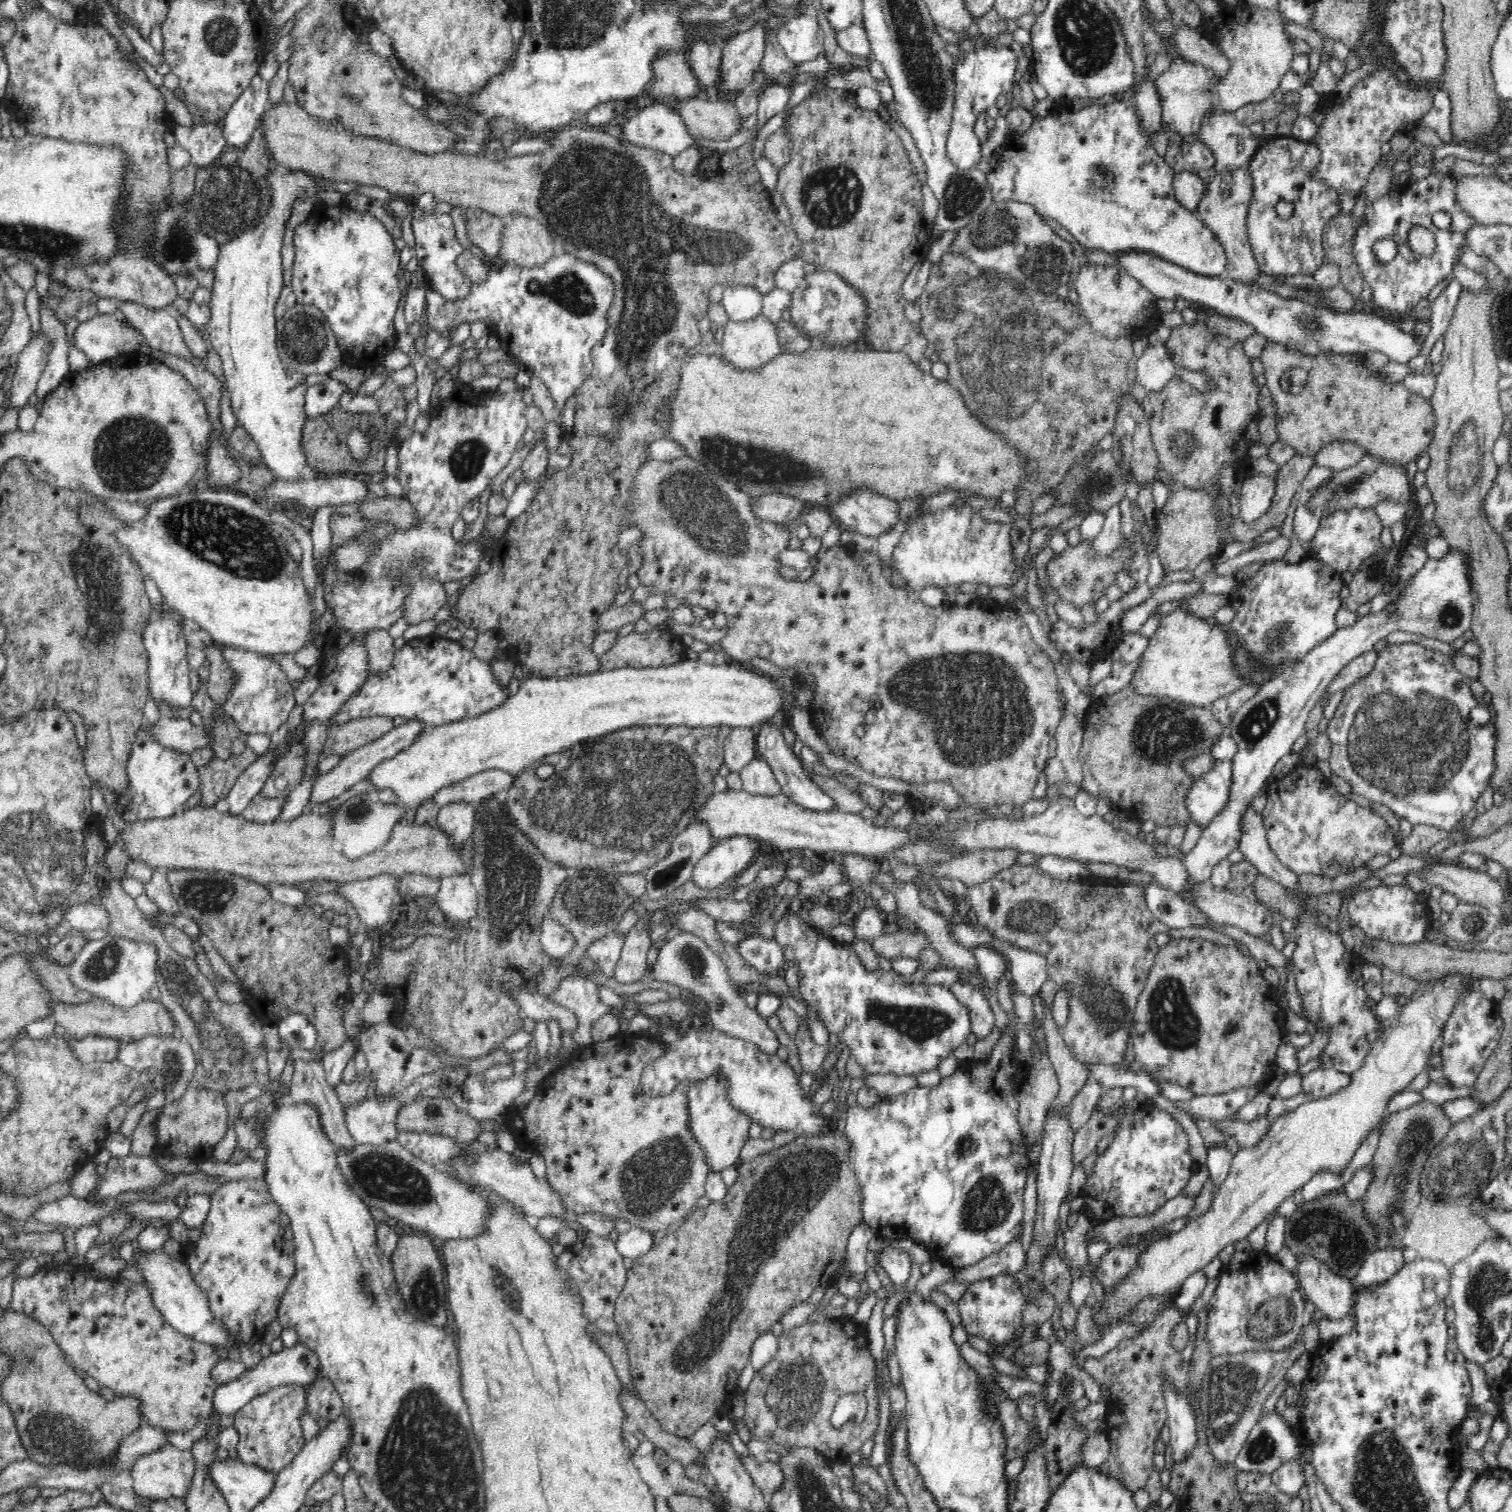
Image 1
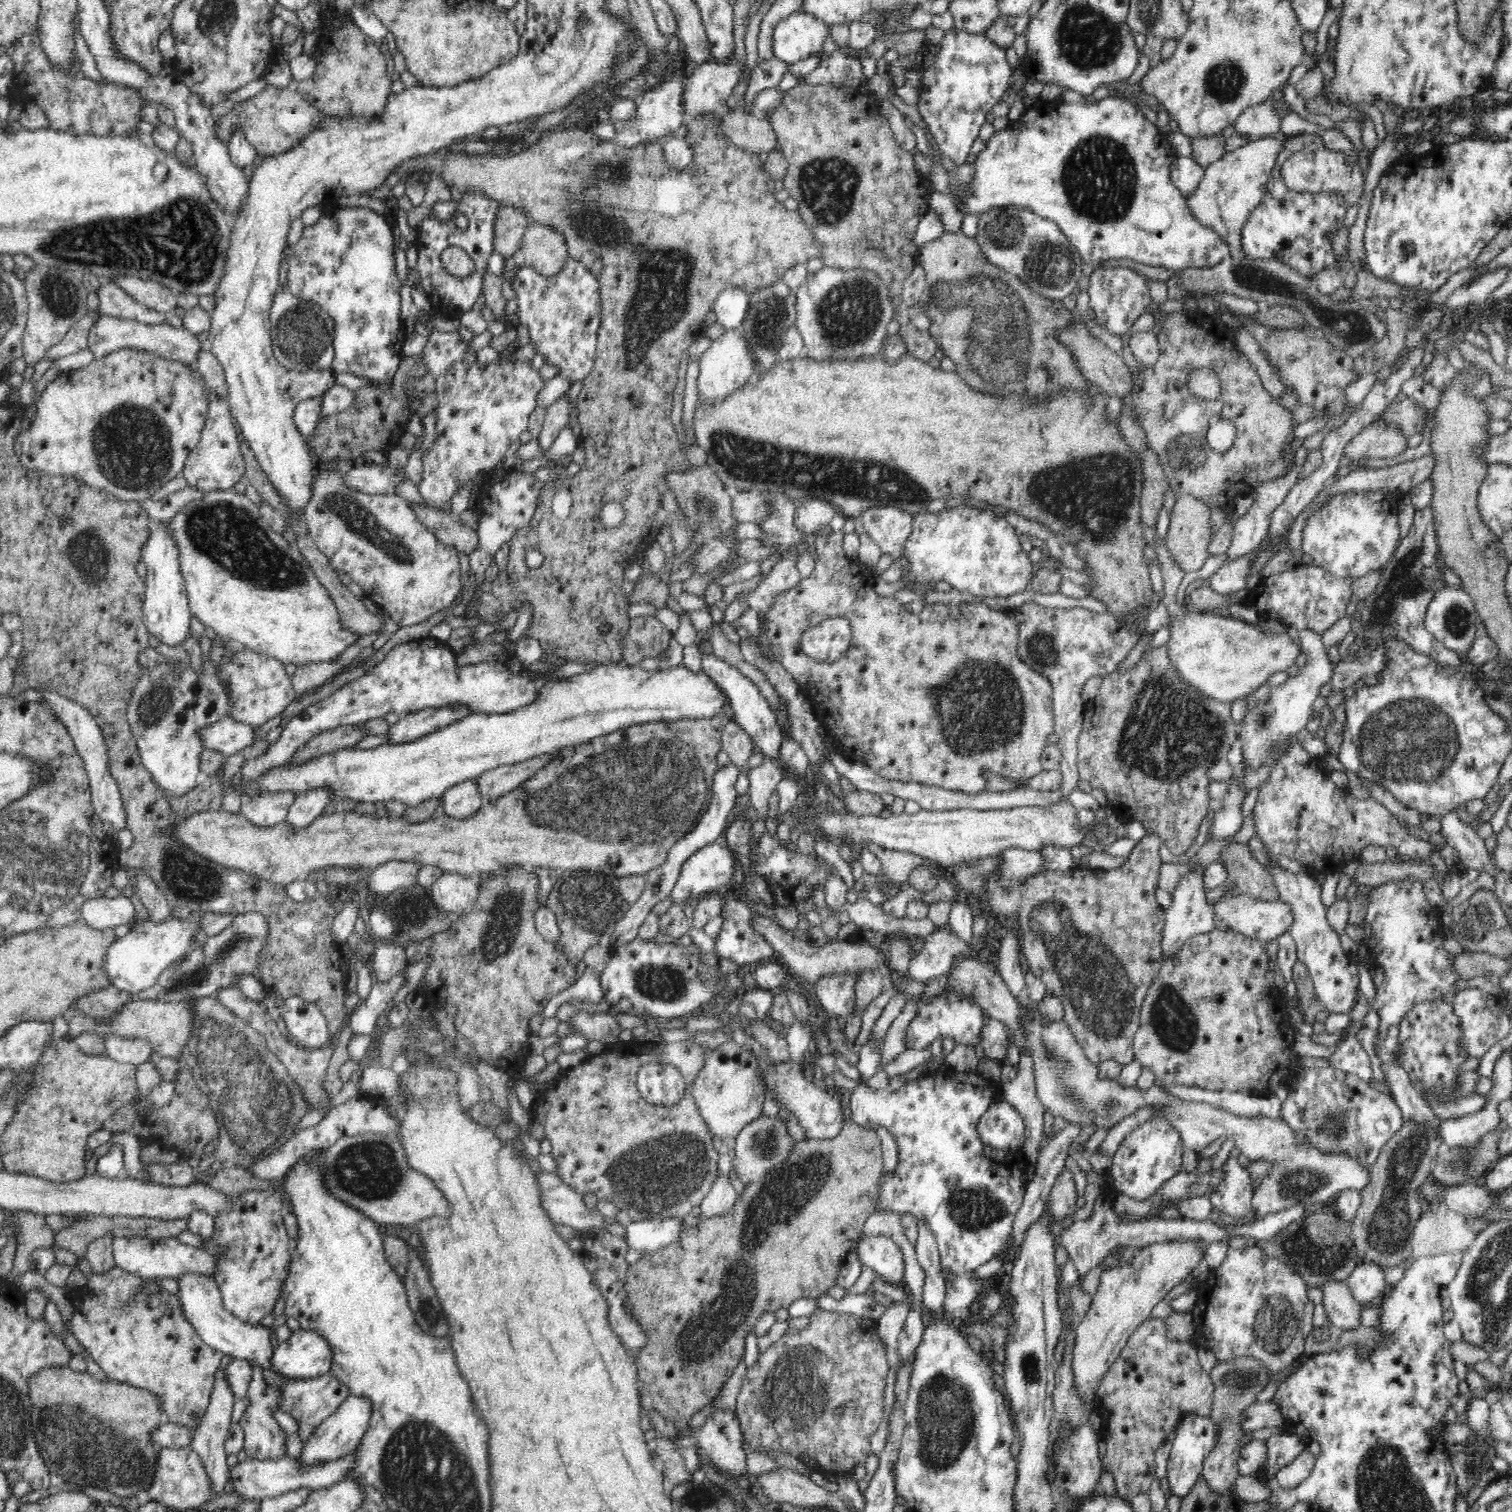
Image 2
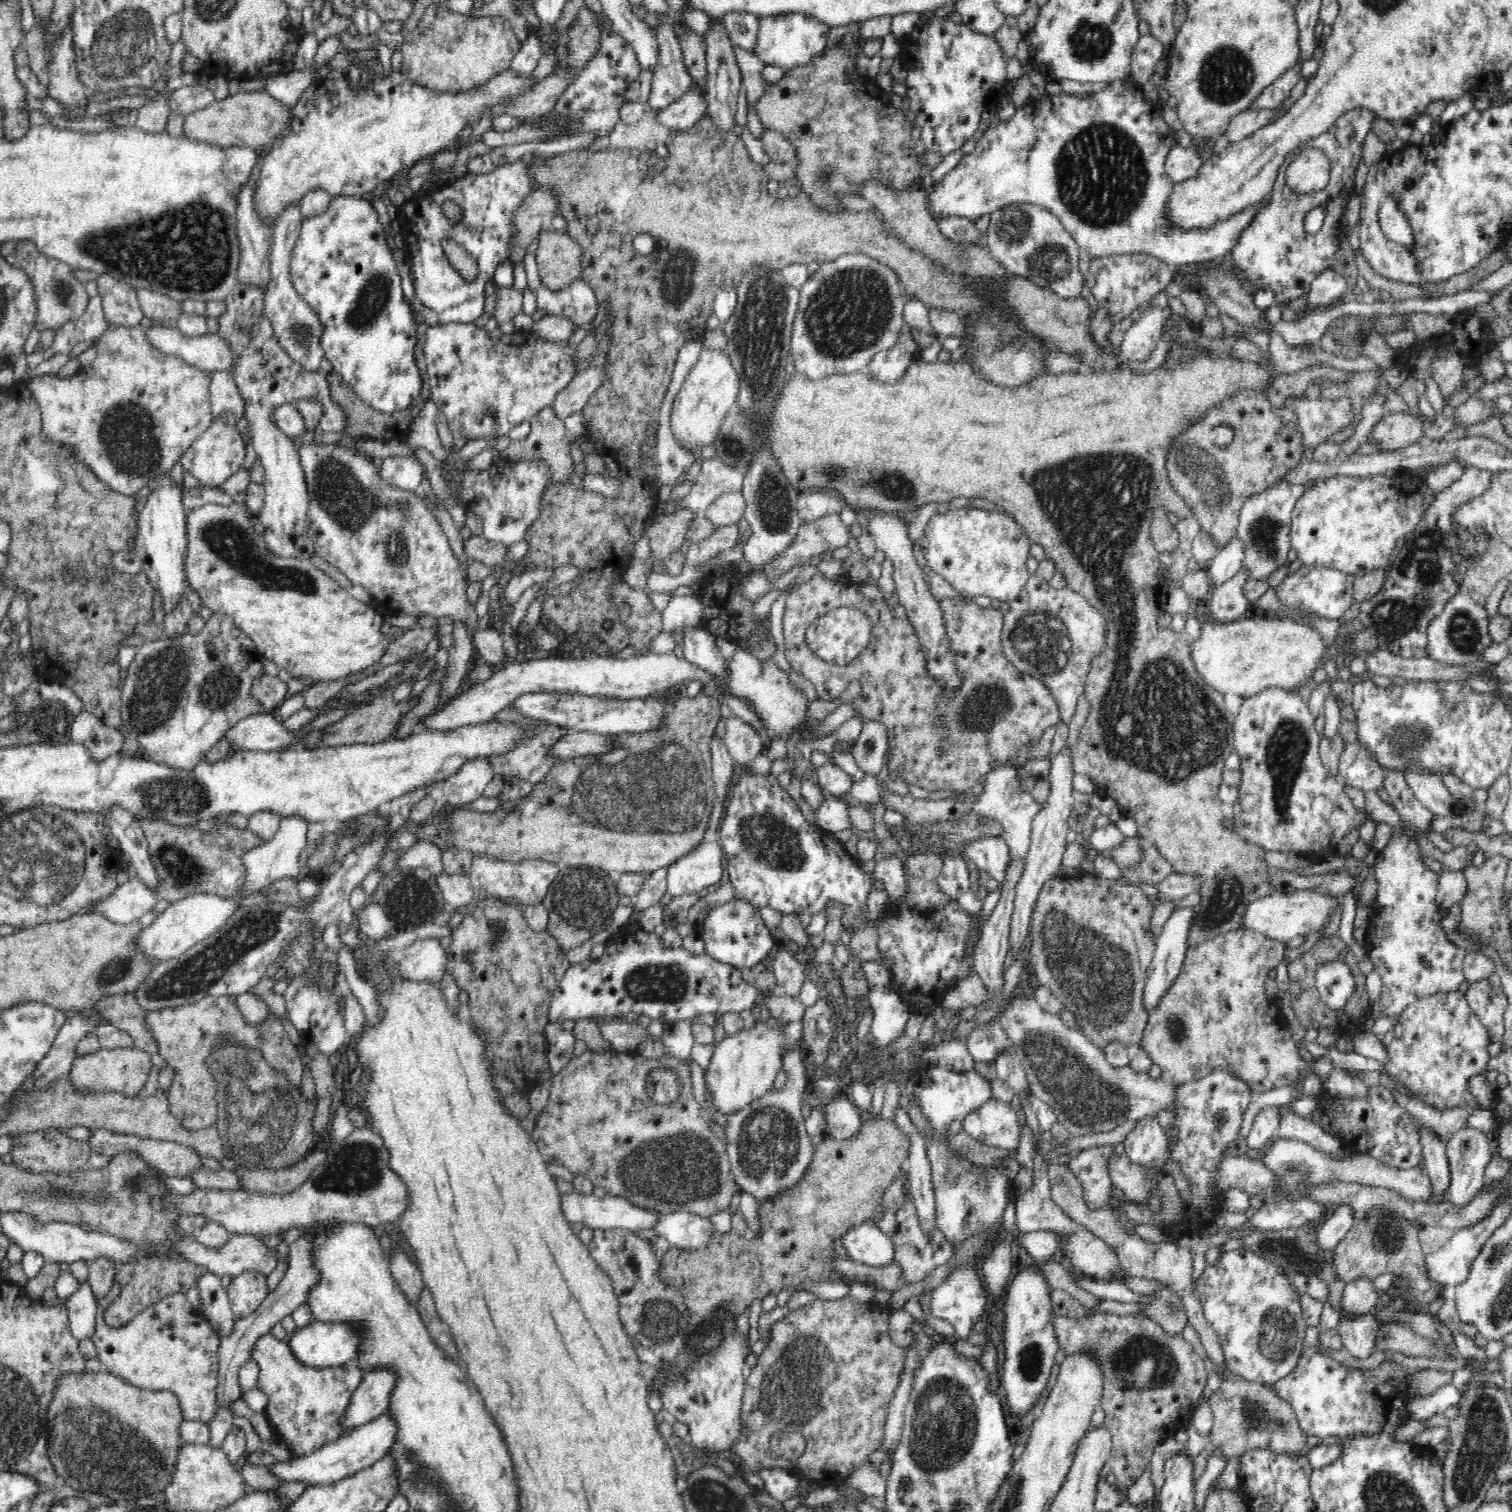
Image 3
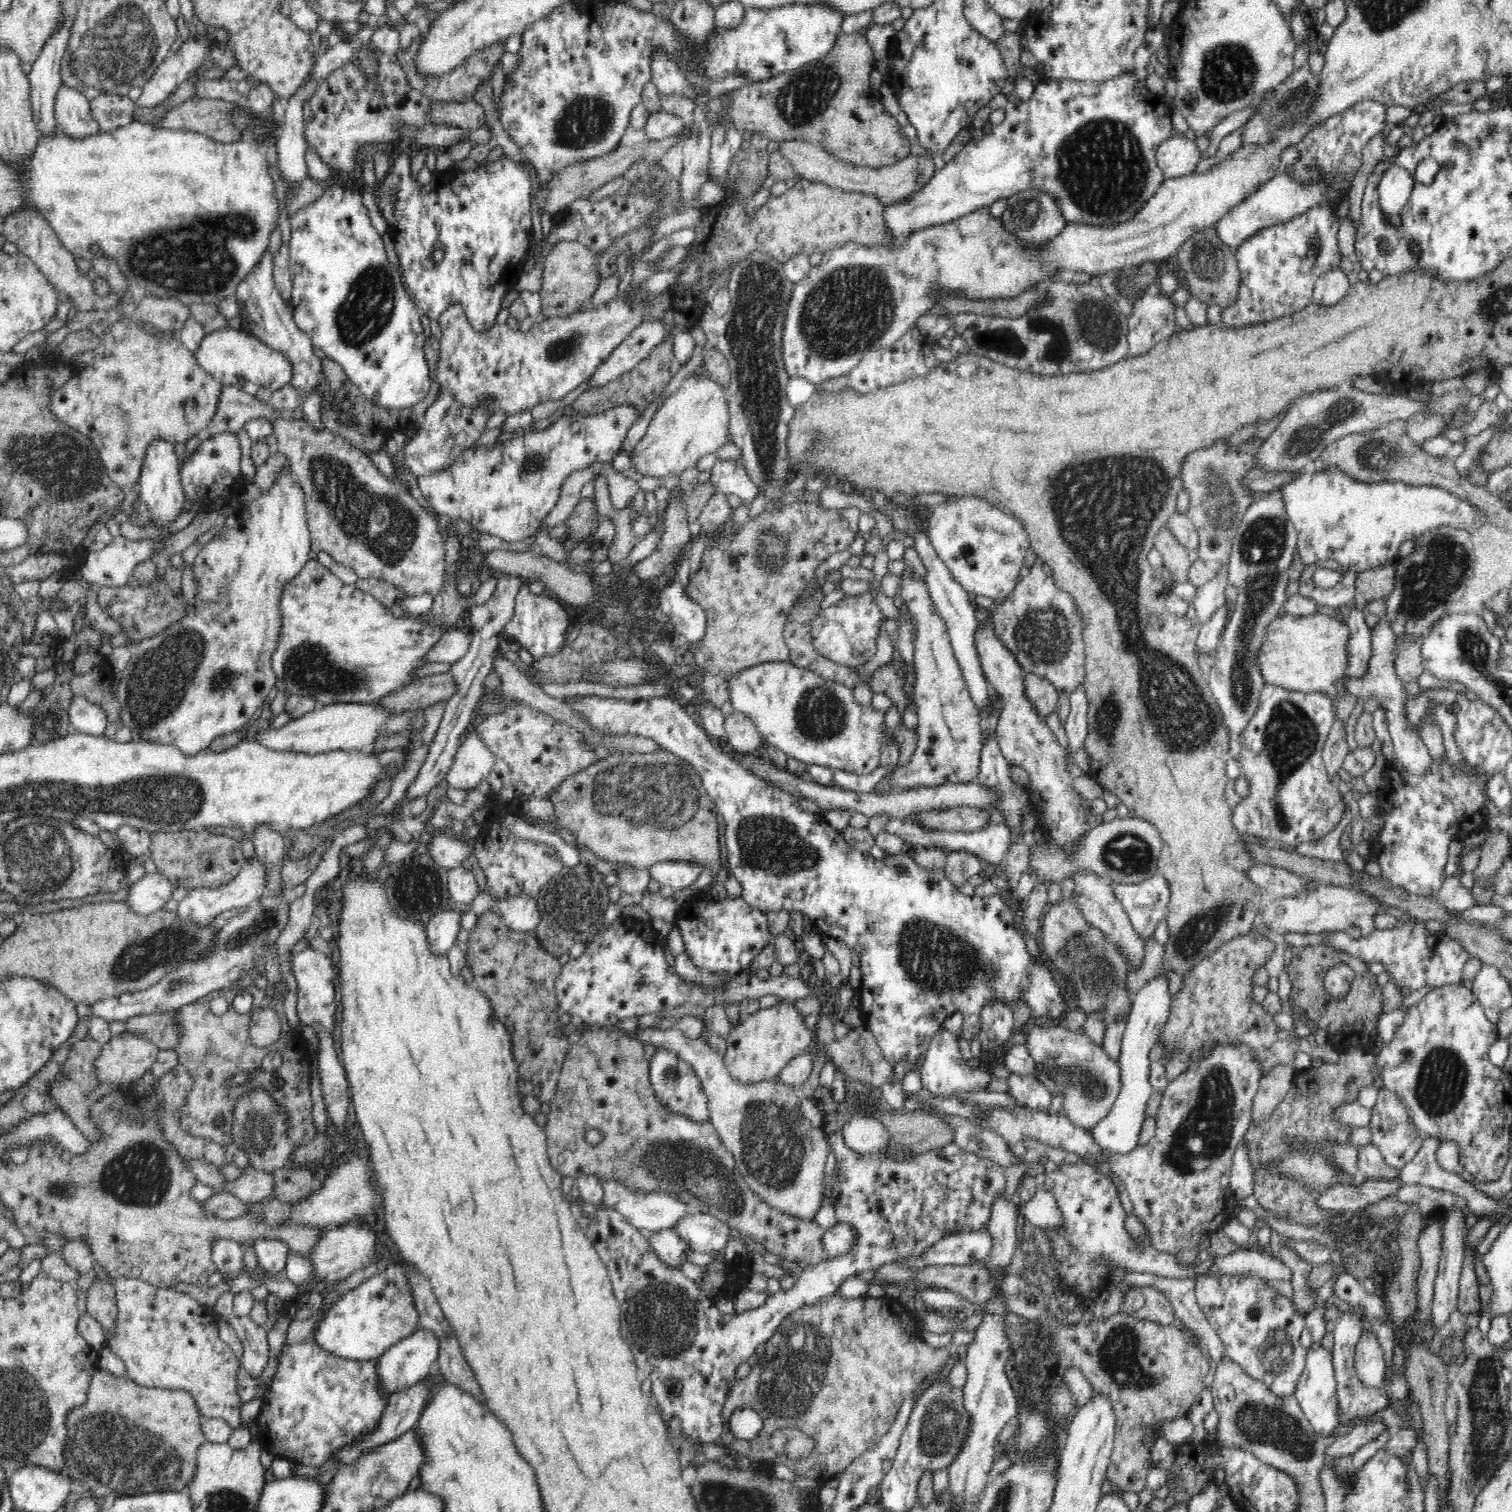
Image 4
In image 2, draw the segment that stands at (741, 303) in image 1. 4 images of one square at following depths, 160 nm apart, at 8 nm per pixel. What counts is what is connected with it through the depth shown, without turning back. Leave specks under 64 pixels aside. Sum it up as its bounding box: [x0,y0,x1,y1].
[712,286,750,330]

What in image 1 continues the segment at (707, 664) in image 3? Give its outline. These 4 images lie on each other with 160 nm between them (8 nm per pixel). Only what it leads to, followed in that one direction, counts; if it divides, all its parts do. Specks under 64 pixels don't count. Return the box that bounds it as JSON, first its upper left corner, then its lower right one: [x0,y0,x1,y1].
[755,720,836,812]

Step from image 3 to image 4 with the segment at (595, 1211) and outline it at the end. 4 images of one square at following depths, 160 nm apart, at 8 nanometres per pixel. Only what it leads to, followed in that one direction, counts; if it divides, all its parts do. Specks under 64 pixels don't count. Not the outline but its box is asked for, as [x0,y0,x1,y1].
[601,1180,691,1233]

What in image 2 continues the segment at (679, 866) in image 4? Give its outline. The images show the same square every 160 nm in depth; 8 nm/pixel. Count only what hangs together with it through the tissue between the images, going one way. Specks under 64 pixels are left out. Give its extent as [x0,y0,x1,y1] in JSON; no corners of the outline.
[671,842,736,902]

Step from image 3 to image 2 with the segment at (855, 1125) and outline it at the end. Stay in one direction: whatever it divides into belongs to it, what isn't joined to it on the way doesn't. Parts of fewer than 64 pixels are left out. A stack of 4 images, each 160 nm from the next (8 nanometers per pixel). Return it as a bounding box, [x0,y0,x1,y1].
[762,1062,848,1140]

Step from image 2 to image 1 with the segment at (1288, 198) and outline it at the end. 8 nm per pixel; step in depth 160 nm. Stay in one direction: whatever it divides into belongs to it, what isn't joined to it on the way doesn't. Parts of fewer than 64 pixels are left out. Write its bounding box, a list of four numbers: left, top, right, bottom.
[1247,136,1342,276]

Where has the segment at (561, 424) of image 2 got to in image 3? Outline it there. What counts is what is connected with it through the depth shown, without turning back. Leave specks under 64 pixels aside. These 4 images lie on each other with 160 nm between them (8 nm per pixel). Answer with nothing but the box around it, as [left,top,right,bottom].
[551,365,610,421]

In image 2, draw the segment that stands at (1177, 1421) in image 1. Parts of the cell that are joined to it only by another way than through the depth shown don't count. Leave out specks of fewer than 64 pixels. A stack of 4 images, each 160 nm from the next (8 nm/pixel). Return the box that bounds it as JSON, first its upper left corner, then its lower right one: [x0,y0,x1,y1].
[1166,1413,1219,1499]

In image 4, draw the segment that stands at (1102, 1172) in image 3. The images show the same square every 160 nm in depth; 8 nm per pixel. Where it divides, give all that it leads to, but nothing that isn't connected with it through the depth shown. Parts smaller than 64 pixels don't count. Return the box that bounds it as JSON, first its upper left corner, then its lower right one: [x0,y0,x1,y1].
[1043,1158,1198,1294]

